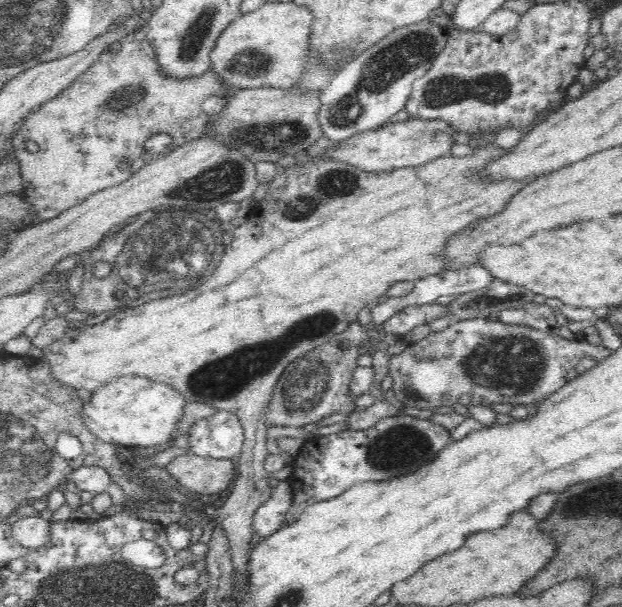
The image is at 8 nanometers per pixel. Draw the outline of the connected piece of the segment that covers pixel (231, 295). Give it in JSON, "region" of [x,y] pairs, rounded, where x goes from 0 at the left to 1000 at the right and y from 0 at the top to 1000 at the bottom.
{"region":[[[770,242],[764,244],[759,254],[732,259],[719,255],[696,264],[693,269],[680,270],[680,273],[661,273],[653,277],[641,277],[632,282],[613,283],[585,283],[561,270],[551,267],[539,267],[539,264],[523,264],[518,259],[508,259],[503,265],[487,269],[473,277],[461,277],[455,287],[449,287],[442,298],[436,300],[428,311],[423,328],[407,336],[397,356],[394,367],[383,374],[375,374],[375,395],[360,407],[359,428],[352,438],[347,437],[349,445],[333,458],[333,465],[294,488],[272,488],[259,494],[243,494],[243,498],[232,498],[228,504],[219,507],[204,507],[196,514],[188,514],[164,532],[148,537],[137,537],[124,542],[108,542],[101,557],[88,560],[85,567],[76,567],[68,575],[69,591],[76,600],[82,601],[82,618],[98,631],[119,641],[137,639],[146,646],[162,639],[172,629],[193,619],[233,619],[252,629],[265,629],[275,636],[294,654],[301,666],[322,662],[341,669],[350,677],[368,677],[381,684],[392,705],[392,731],[384,751],[376,759],[379,766],[379,784],[375,791],[375,806],[370,809],[367,820],[350,840],[350,857],[355,862],[355,870],[362,873],[365,888],[368,888],[368,901],[371,901],[371,926],[376,932],[376,942],[381,944],[381,956],[376,964],[389,972],[399,969],[399,937],[397,923],[404,916],[407,903],[413,896],[412,880],[407,875],[407,860],[410,843],[436,820],[436,802],[431,797],[431,778],[428,776],[424,761],[429,755],[431,745],[428,730],[429,702],[428,679],[429,667],[436,662],[436,654],[452,623],[455,611],[458,611],[474,593],[479,593],[492,580],[523,567],[527,560],[535,557],[535,552],[558,544],[558,537],[564,530],[571,530],[576,524],[579,511],[587,506],[600,506],[606,501],[611,488],[622,484],[629,471],[638,465],[651,461],[661,465],[664,461],[683,460],[688,455],[701,453],[719,442],[719,425],[712,420],[712,409],[722,399],[722,386],[738,386],[741,379],[754,376],[760,366],[773,362],[773,359],[786,359],[793,353],[809,349],[809,343],[815,343],[815,333],[828,323],[828,316],[834,316],[841,306],[854,303],[865,290],[847,293],[847,297],[809,297],[796,298],[794,301],[777,300],[770,283],[780,282],[785,272],[789,272],[789,264],[799,264],[802,257],[812,257],[818,250],[817,244],[805,242]]]}

